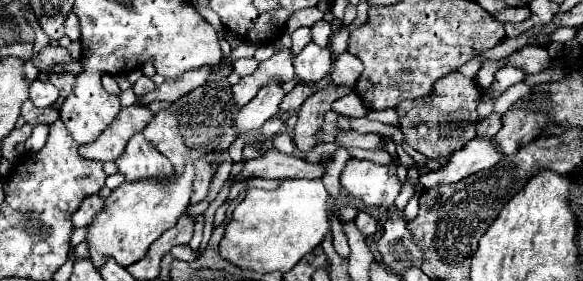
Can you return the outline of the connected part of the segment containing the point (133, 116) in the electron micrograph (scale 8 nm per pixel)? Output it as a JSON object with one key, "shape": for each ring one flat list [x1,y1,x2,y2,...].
{"shape":[[145,106,121,108,119,116,115,116,115,120,99,134,95,142,79,146,79,154,87,160,113,162,117,160,119,154,123,154,127,140,139,128,145,128,151,118,153,118,153,112,149,112]]}

